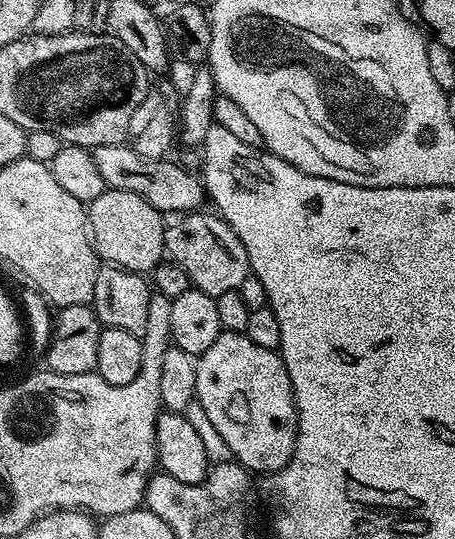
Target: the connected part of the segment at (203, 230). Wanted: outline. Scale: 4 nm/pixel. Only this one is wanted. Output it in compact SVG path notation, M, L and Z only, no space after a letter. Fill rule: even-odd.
M189 211L167 226L164 230L164 252L191 279L195 288L206 291L206 295L217 297L226 291L237 291L242 279L250 276L246 247L242 247L242 239L234 235L234 231L223 217L215 212Z

